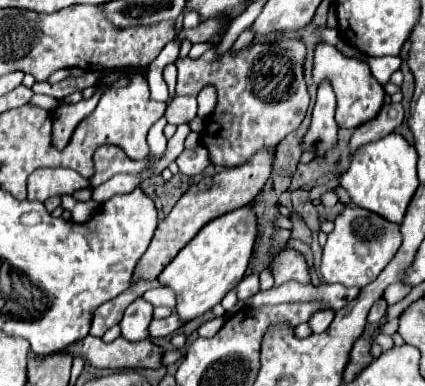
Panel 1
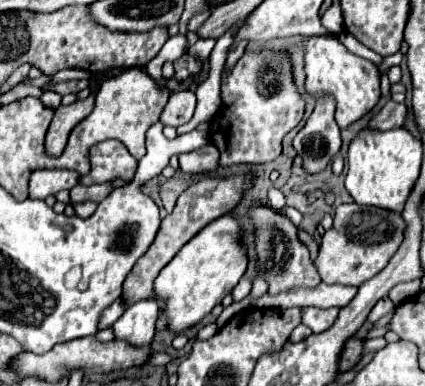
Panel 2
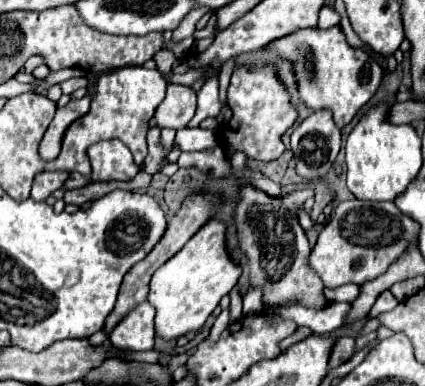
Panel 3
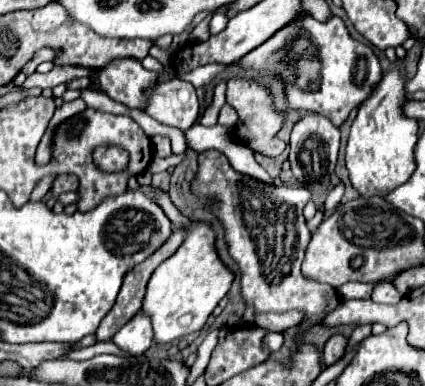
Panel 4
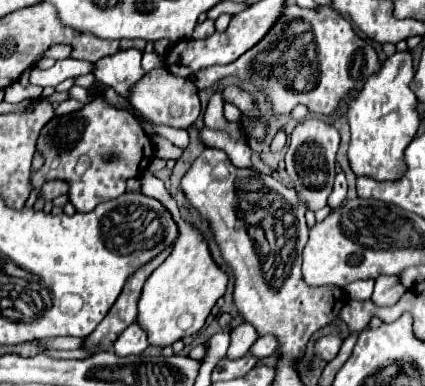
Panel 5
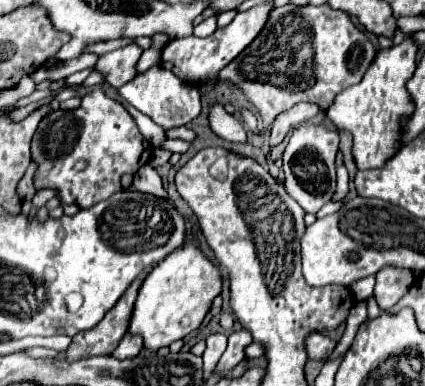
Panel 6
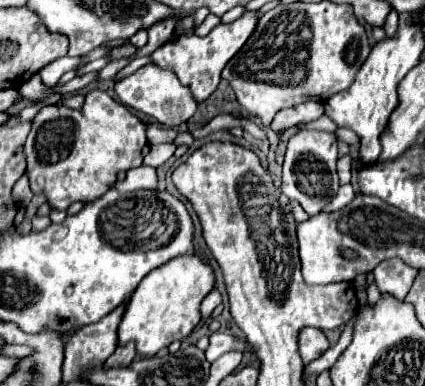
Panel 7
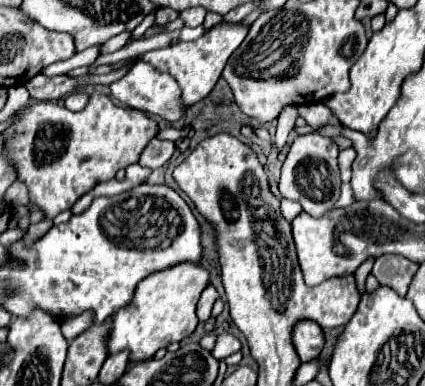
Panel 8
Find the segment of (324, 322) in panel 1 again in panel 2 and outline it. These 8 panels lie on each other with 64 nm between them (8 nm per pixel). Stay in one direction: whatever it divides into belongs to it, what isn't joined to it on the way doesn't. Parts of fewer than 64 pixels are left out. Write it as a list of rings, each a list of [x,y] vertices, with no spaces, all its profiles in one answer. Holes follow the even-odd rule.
[[[308,306],[308,308],[302,308],[302,324],[306,324],[314,334],[320,334],[320,332],[326,332],[338,318],[338,312],[340,308],[314,308],[314,306]]]

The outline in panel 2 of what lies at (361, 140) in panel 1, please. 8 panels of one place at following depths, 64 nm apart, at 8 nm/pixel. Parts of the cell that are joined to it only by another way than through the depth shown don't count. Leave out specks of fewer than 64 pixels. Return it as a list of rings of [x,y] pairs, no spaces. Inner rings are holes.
[[[390,100],[372,120],[370,126],[376,130],[390,130],[390,128],[400,128],[404,126],[408,118],[408,106],[406,104],[396,104],[394,100]]]

